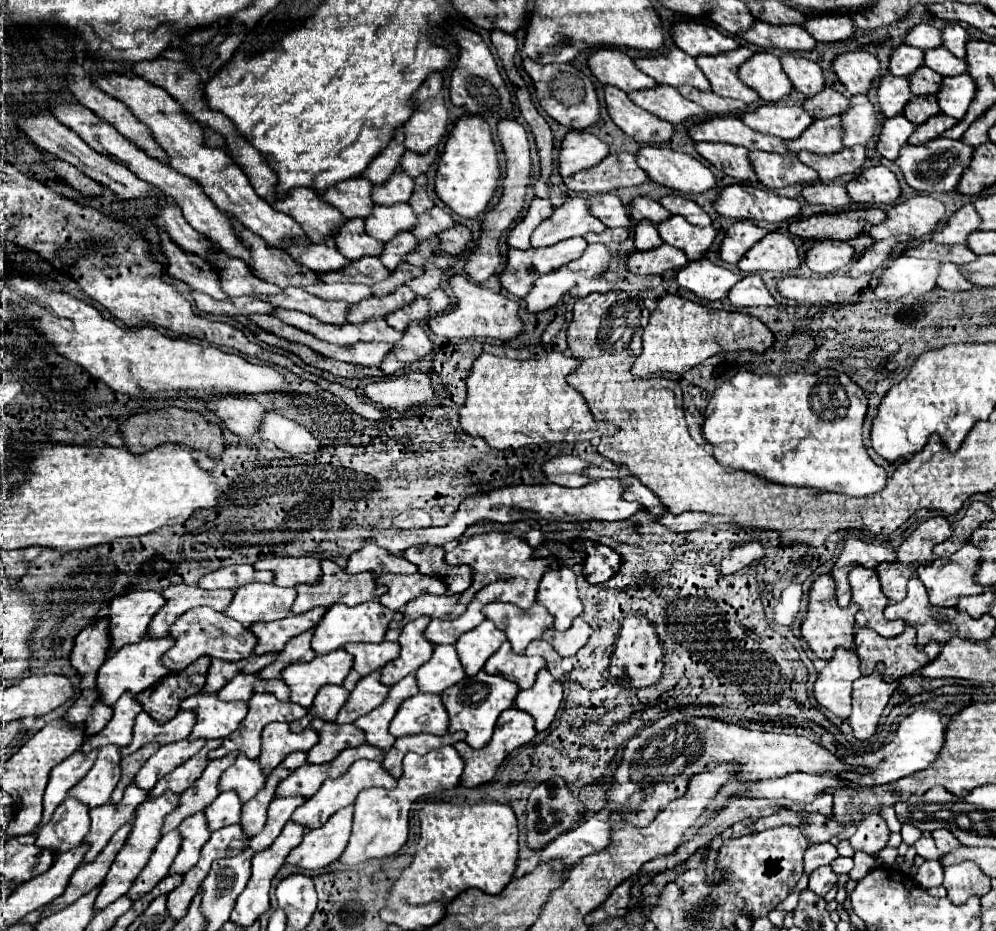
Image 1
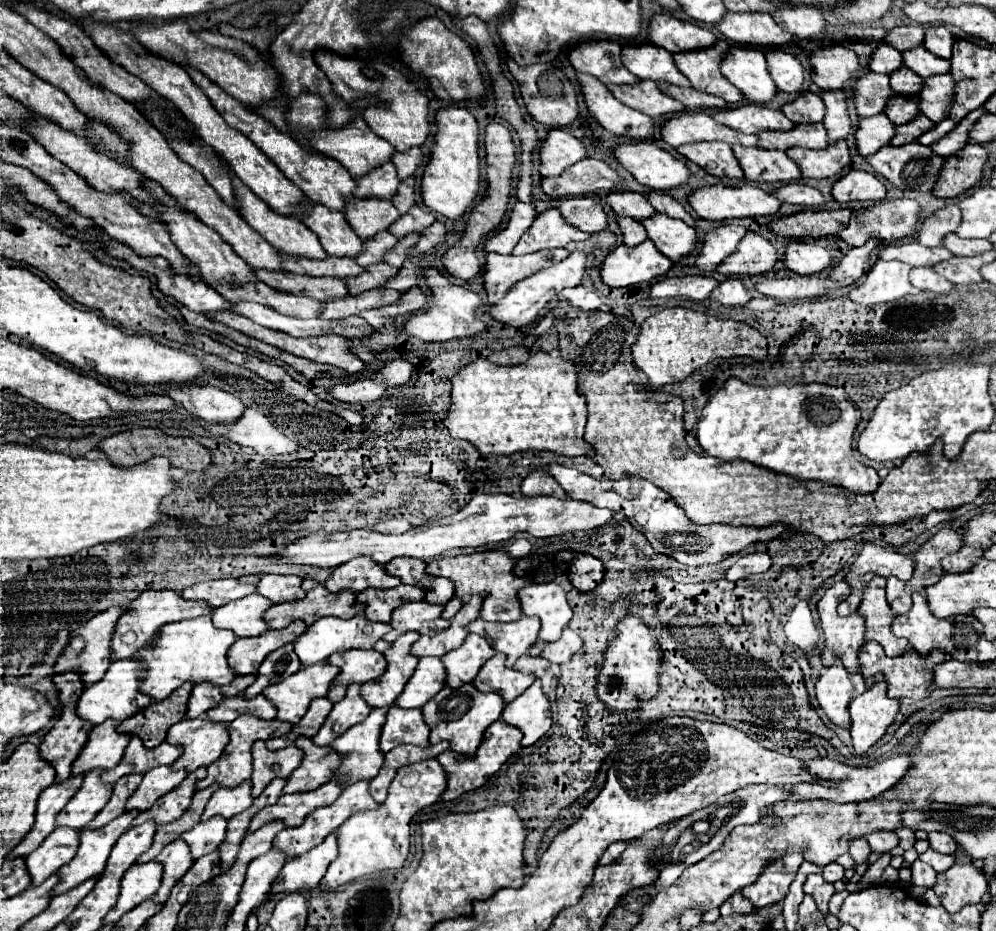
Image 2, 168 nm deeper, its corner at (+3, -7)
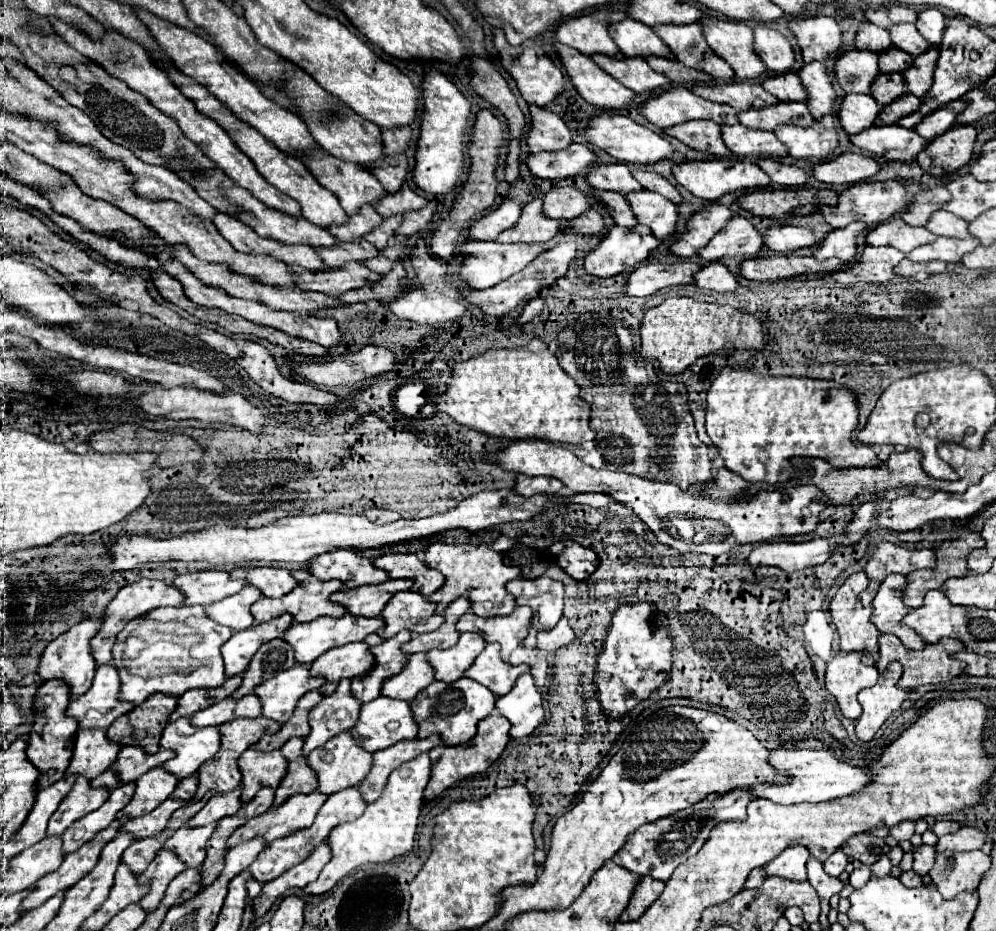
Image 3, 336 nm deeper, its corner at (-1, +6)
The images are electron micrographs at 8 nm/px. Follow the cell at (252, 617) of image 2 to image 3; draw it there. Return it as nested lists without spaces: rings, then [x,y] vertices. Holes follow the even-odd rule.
[[[245,585],[237,595],[231,595],[223,601],[211,603],[205,607],[207,617],[211,617],[213,621],[219,621],[221,625],[233,629],[233,631],[243,631],[253,627],[253,617],[249,607],[261,597],[259,589],[255,589],[253,585]]]

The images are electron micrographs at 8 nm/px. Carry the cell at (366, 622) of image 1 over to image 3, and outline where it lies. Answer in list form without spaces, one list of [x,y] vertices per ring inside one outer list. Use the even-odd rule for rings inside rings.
[[[345,613],[339,619],[331,619],[331,617],[319,617],[319,621],[311,621],[311,623],[293,623],[285,635],[283,641],[287,641],[293,649],[295,649],[295,661],[301,665],[313,663],[319,655],[323,655],[325,651],[333,649],[333,647],[341,647],[347,643],[355,643],[355,641],[363,641],[367,635],[377,633],[379,629],[383,629],[383,621],[379,617],[367,619],[367,617],[355,617]]]

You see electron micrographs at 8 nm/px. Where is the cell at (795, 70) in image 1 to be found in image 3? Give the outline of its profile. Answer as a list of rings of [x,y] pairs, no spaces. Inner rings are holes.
[[[767,25],[753,27],[753,49],[773,73],[787,73],[795,63],[795,53],[789,41],[775,29]]]

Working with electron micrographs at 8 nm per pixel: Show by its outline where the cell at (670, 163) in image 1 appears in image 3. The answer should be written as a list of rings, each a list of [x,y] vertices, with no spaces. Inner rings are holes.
[[[599,113],[599,115],[593,115],[587,123],[587,129],[585,129],[585,137],[589,141],[589,145],[601,149],[601,151],[607,151],[611,157],[615,157],[617,161],[625,161],[625,163],[639,163],[639,165],[653,165],[665,157],[671,157],[673,155],[673,147],[671,143],[657,135],[655,131],[635,123],[633,119],[621,115],[621,113]]]

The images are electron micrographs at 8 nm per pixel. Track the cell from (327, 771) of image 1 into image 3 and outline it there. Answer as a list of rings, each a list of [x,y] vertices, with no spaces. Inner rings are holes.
[[[323,793],[295,795],[291,797],[291,801],[285,801],[279,809],[271,809],[259,817],[253,817],[243,827],[239,827],[231,835],[231,839],[227,839],[227,847],[235,847],[259,835],[265,839],[265,843],[271,843],[299,829],[307,829],[315,821],[315,815],[325,799],[327,797],[323,797]]]

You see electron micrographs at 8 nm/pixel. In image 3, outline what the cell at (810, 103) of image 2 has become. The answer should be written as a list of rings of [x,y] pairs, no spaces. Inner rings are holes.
[[[783,73],[769,77],[761,83],[771,95],[775,95],[779,101],[805,101],[805,89],[795,73]]]

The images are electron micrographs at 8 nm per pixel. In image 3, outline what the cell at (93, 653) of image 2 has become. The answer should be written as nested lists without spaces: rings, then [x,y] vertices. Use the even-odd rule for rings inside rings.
[[[83,619],[81,623],[73,625],[67,633],[63,633],[61,637],[57,637],[55,641],[51,641],[45,647],[41,661],[39,661],[39,669],[37,669],[43,683],[49,679],[61,679],[69,687],[71,697],[79,697],[79,695],[87,693],[87,689],[91,687],[93,675],[95,675],[95,667],[97,667],[93,657],[91,657],[89,641],[97,633],[99,625],[101,625],[101,619]]]

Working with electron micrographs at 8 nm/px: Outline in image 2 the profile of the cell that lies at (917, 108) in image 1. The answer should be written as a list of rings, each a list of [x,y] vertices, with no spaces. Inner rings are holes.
[[[891,98],[891,106],[887,106],[887,118],[895,122],[895,126],[911,122],[915,116],[919,116],[919,98]]]

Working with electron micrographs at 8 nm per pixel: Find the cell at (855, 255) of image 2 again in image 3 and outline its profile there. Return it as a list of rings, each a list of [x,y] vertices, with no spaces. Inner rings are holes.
[[[849,223],[843,229],[833,229],[825,235],[825,239],[819,243],[819,247],[813,251],[815,259],[829,259],[837,257],[843,263],[853,261],[857,253],[857,237],[867,233],[867,225],[863,223]]]

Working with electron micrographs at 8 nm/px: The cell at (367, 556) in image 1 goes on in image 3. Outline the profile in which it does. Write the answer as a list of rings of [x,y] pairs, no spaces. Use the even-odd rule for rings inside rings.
[[[335,549],[331,553],[323,553],[319,557],[313,557],[307,565],[309,573],[317,579],[339,579],[347,589],[361,585],[379,585],[389,579],[387,573],[371,565],[371,559],[359,555],[353,549]]]

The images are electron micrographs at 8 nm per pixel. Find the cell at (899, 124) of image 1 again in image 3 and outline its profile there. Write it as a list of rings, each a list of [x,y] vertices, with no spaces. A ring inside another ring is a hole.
[[[845,93],[843,101],[839,105],[839,123],[849,135],[861,133],[863,129],[867,129],[875,123],[879,109],[881,109],[881,105],[875,103],[875,99],[871,95]]]

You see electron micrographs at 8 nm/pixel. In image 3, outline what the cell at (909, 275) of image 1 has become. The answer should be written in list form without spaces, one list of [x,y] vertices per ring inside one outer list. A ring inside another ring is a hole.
[[[867,245],[863,249],[863,255],[857,263],[853,263],[849,269],[835,271],[831,277],[839,283],[887,283],[893,279],[893,267],[903,259],[905,255],[891,247],[871,247]]]

